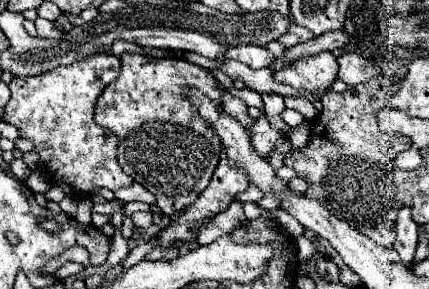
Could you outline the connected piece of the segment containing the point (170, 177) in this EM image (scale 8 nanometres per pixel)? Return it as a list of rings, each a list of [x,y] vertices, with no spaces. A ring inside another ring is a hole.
[[[124,52],[120,60],[120,76],[98,96],[96,122],[118,134],[120,166],[128,174],[134,174],[134,182],[156,196],[158,208],[166,216],[172,216],[198,198],[218,166],[222,152],[220,138],[184,96],[184,86],[192,86],[220,102],[216,78],[182,58],[156,60]]]

